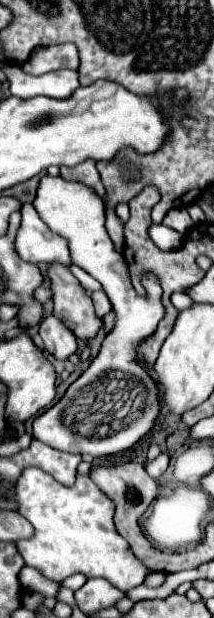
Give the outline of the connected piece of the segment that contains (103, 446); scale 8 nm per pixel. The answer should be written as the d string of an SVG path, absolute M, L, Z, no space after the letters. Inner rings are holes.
M46 175L40 179L34 207L40 219L50 227L50 231L62 235L68 241L72 263L82 267L102 283L102 289L106 291L112 309L116 311L116 327L106 335L98 357L68 387L62 399L34 419L32 435L34 439L66 453L86 453L92 457L102 457L126 451L152 429L160 411L158 385L152 381L148 371L140 367L136 357L138 341L152 335L160 319L166 317L160 279L154 273L146 271L142 273L146 295L140 297L134 291L126 261L114 249L106 233L104 201L92 187L78 181L66 181L60 175Z

